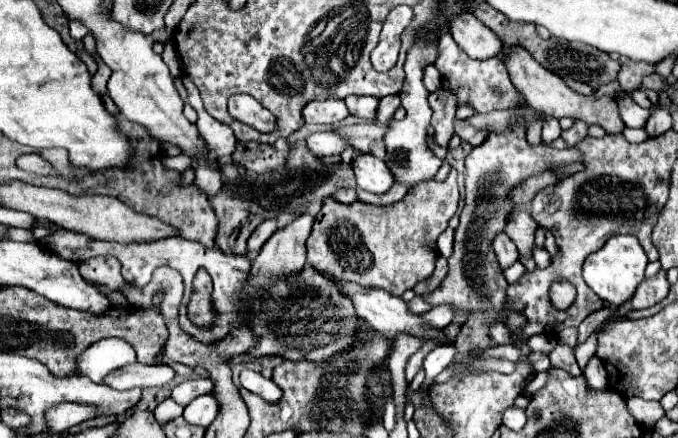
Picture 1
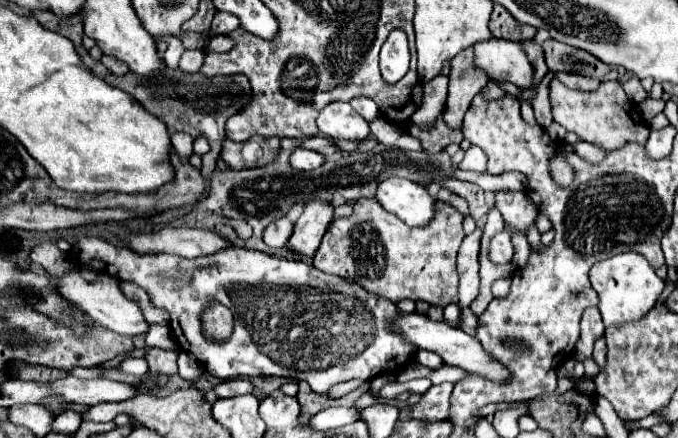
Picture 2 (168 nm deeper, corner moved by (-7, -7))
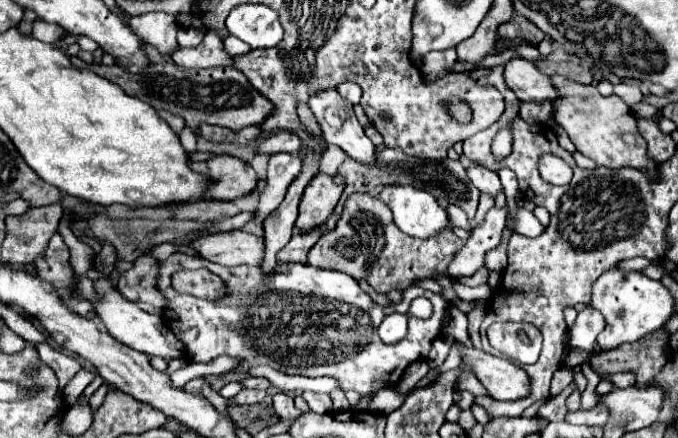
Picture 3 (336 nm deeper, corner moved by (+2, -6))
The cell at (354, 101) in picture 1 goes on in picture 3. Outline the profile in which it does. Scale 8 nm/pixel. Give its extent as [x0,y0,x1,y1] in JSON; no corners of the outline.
[338,82,362,104]

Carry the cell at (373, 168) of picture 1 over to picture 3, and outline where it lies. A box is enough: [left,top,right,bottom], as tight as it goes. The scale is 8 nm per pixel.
[380,186,450,238]

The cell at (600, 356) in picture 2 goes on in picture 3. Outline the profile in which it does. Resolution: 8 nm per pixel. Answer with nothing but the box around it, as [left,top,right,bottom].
[568,306,604,352]

